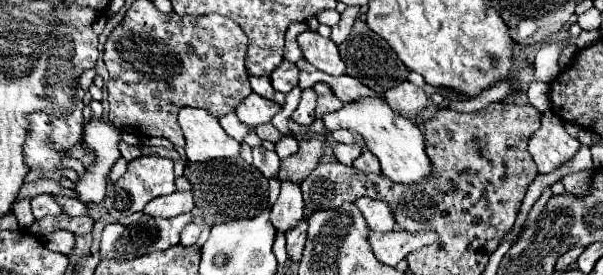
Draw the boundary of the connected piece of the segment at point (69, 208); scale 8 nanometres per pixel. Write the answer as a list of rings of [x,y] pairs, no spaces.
[[[55,196],[55,197],[57,203],[63,207],[65,214],[67,214],[68,216],[70,217],[82,215],[88,216],[90,208],[80,203],[80,201],[68,198],[66,196]]]

